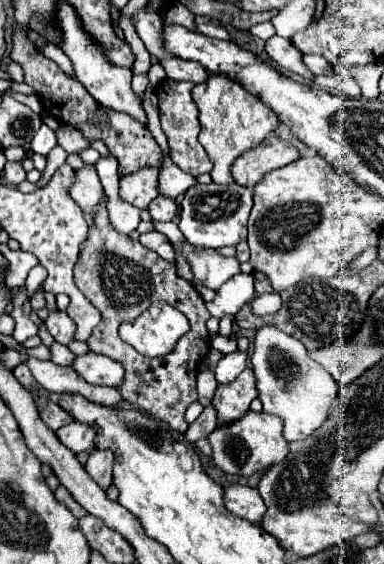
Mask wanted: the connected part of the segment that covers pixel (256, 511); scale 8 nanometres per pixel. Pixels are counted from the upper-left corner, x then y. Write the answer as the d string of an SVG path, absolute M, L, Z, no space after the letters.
M229 484L223 488L223 504L225 508L239 518L245 518L253 524L257 524L265 512L265 504L255 488L241 486L241 484Z

